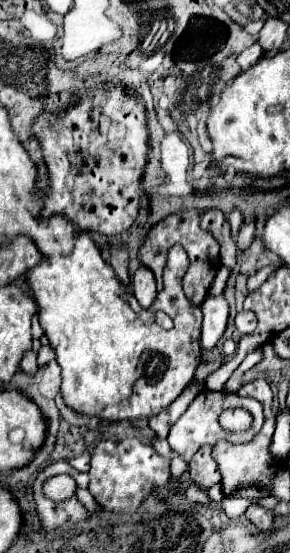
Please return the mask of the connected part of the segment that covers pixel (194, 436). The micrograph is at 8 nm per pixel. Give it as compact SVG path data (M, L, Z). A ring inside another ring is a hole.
M204 389L204 391L194 399L194 403L186 409L186 413L170 427L168 443L170 443L170 447L172 447L186 463L190 463L192 457L196 455L196 451L198 451L200 447L204 447L204 445L216 445L220 439L230 441L230 443L248 443L248 441L252 441L252 437L260 431L264 420L263 406L256 399L252 399L252 397L240 397L238 393L212 393L212 391ZM224 407L244 407L244 409L248 409L248 411L252 413L252 417L254 417L254 423L252 423L250 431L244 433L244 435L224 433L222 427L220 427L220 423L218 423L218 415L222 413Z

